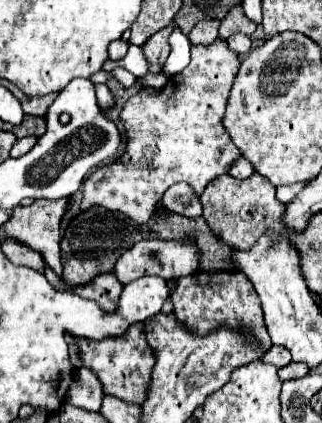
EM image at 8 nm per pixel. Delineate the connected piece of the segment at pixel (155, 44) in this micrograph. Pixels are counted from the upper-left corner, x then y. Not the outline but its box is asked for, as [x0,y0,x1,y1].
[143,26,171,74]

